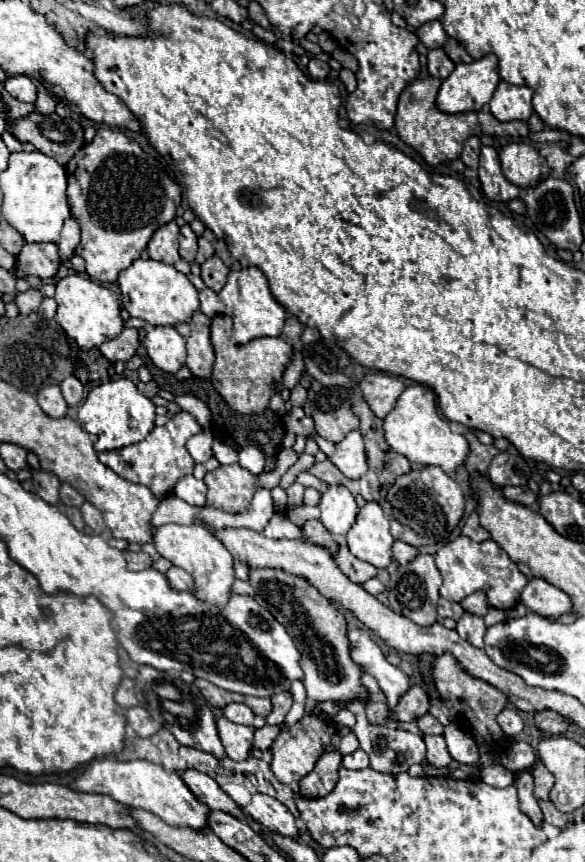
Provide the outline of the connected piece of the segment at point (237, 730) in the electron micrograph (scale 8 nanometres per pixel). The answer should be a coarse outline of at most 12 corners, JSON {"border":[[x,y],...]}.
{"border":[[218,718],[226,754],[242,762],[250,756],[254,728]]}

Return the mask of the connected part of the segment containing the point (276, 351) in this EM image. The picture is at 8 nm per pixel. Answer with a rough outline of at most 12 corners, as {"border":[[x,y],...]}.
{"border":[[212,318],[212,384],[238,414],[262,414],[294,348],[282,338],[230,342]]}

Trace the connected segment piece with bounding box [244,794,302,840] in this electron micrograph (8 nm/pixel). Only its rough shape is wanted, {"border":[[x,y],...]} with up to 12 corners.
{"border":[[266,794],[244,808],[264,828],[298,838],[292,812]]}

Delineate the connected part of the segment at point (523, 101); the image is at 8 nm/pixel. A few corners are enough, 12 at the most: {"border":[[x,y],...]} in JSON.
{"border":[[502,80],[490,100],[500,122],[526,122],[532,94]]}

